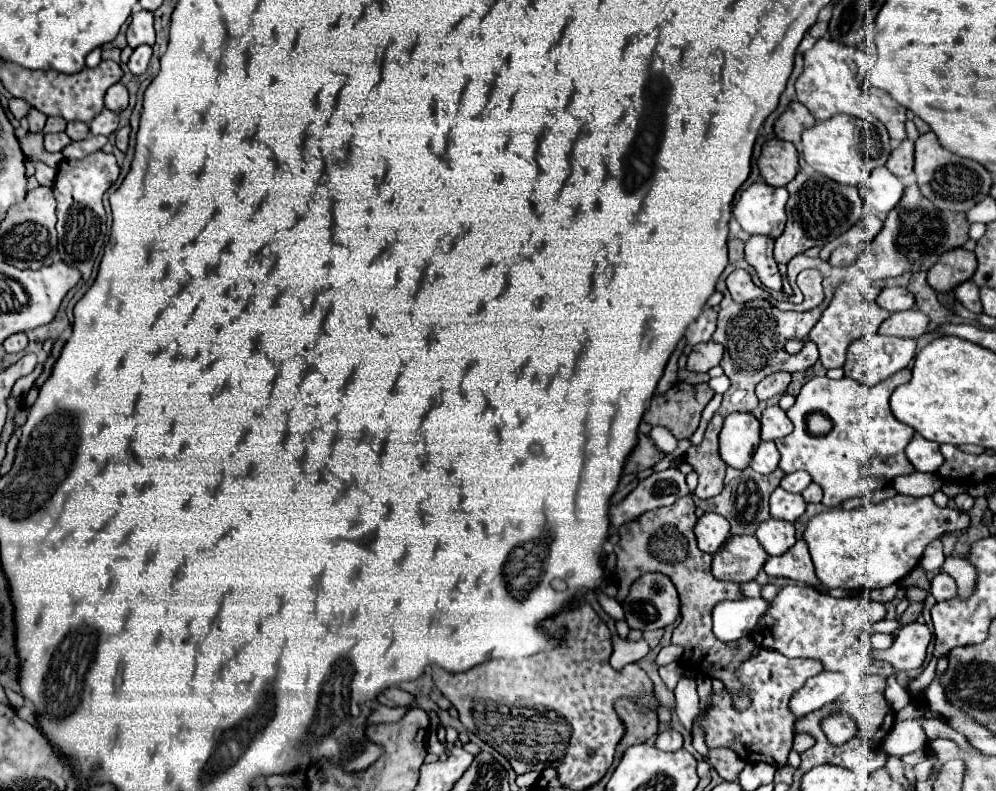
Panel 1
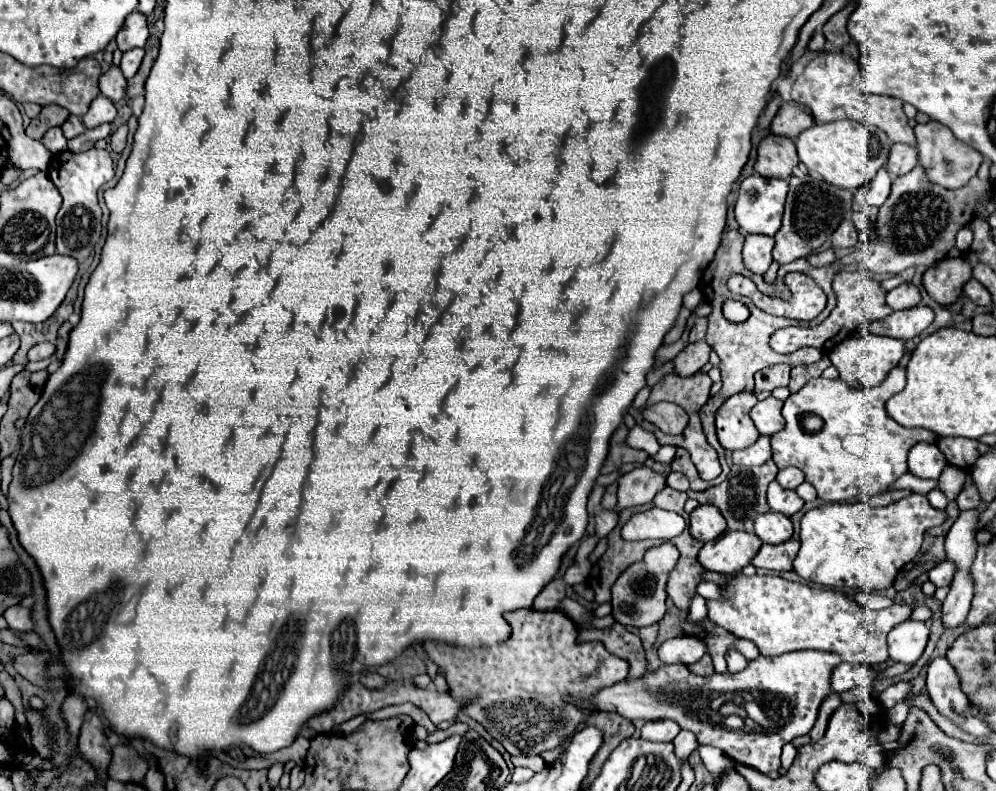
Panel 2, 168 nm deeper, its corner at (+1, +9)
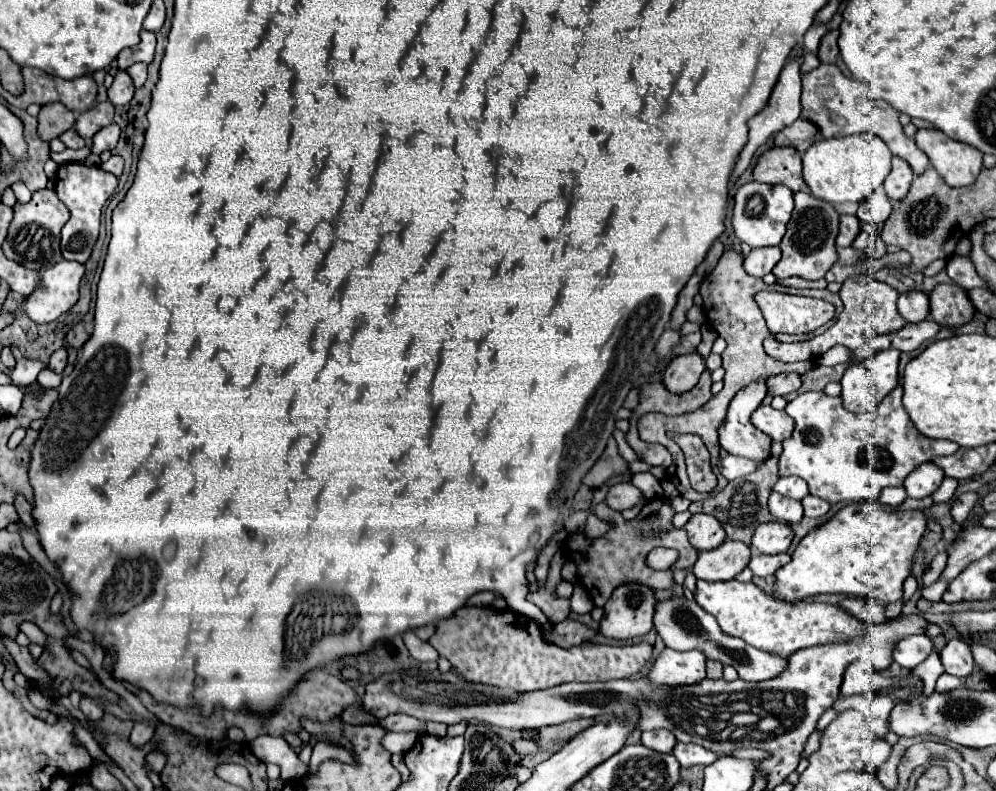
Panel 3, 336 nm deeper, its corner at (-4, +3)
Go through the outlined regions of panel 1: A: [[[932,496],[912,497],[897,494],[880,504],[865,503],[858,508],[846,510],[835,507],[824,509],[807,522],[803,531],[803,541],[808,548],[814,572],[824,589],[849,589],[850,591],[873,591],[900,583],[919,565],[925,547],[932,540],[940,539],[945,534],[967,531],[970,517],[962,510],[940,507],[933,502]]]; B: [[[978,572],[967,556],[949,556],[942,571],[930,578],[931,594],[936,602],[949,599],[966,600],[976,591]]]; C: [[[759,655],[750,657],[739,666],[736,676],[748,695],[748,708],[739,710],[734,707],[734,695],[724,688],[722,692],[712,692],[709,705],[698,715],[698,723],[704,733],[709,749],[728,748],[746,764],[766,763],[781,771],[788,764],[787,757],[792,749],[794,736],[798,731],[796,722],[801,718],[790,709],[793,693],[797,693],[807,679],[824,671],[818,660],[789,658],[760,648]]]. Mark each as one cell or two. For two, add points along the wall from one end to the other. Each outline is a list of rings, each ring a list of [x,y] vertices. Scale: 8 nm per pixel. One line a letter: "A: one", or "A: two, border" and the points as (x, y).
A: one
B: two, border (941, 571), (953, 581), (954, 598)
C: one

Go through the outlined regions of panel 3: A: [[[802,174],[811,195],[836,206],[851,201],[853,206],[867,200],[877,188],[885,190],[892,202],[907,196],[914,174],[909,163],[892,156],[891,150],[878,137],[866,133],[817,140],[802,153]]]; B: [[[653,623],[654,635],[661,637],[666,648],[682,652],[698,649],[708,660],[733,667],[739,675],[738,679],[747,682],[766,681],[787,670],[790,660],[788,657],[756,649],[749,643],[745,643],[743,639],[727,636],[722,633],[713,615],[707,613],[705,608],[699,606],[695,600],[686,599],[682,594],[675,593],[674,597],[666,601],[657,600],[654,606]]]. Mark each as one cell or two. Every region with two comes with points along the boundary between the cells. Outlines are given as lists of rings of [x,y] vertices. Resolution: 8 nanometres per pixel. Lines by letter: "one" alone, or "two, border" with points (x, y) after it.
A: two, border (892, 156), (890, 169), (881, 186)
B: one

